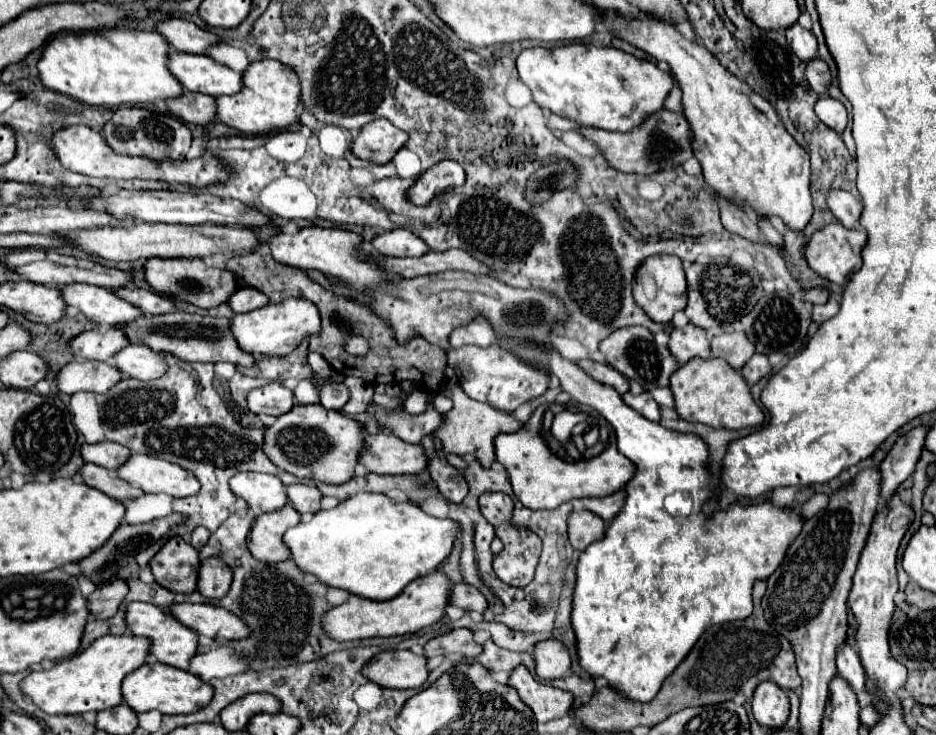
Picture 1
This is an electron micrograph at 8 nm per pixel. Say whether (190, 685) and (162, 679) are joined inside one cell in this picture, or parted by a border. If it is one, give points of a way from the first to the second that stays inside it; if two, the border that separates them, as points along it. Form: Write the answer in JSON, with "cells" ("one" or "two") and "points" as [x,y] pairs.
{"cells":"one","points":[[162,681]]}

